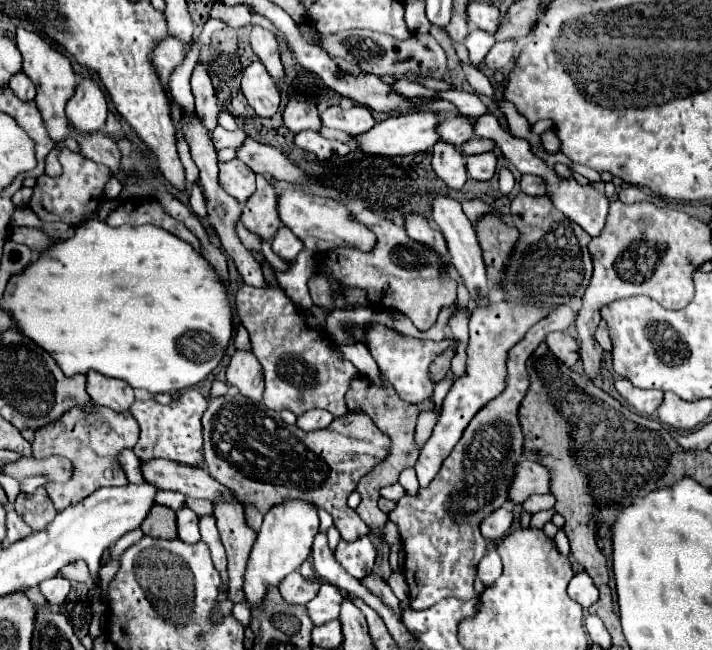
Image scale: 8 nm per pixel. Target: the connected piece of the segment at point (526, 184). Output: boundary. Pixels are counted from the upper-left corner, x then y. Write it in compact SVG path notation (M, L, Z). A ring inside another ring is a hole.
M522 175L520 185L522 185L522 191L528 195L544 195L544 191L546 191L542 179L536 175Z

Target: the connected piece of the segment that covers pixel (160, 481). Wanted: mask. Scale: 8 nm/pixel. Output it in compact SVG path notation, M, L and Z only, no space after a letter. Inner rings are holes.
M152 459L142 463L142 473L148 483L156 483L158 489L170 489L180 491L182 495L196 497L196 499L208 499L218 501L218 497L236 499L234 491L216 483L206 469L200 467L188 467L180 465L168 459Z

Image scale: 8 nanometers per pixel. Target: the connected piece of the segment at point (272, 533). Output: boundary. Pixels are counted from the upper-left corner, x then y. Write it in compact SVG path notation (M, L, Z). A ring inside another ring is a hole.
M286 501L278 507L272 507L264 515L264 523L258 531L258 541L252 547L248 567L244 573L244 585L242 585L244 601L234 603L230 613L236 621L240 621L244 627L250 627L252 609L258 609L264 603L268 587L276 587L288 573L296 571L306 561L316 533L318 533L318 513L316 507L306 501Z

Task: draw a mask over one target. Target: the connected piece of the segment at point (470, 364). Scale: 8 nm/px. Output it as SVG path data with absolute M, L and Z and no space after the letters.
M500 301L500 303L490 303L484 307L476 307L472 317L470 317L470 341L466 347L468 361L466 361L466 375L460 377L450 393L444 399L442 413L438 423L432 429L430 439L424 443L422 453L416 461L416 475L420 481L420 487L428 487L428 483L438 475L444 459L450 455L452 447L458 443L462 437L462 431L466 425L472 421L472 417L492 399L496 399L504 387L506 387L506 357L510 347L514 347L526 333L528 327L532 327L536 321L540 321L546 315L544 309L532 307L532 305L522 305L522 303L512 303L512 301Z

